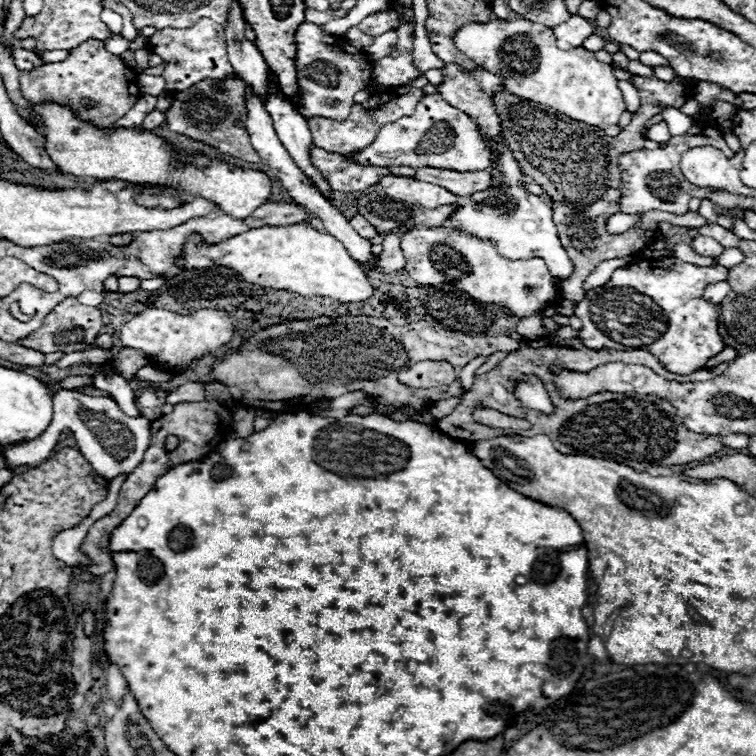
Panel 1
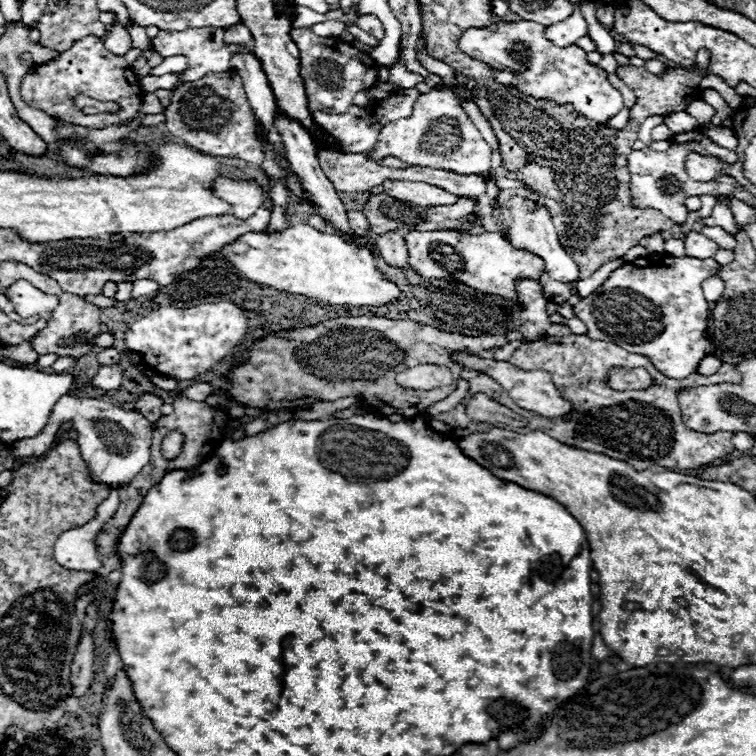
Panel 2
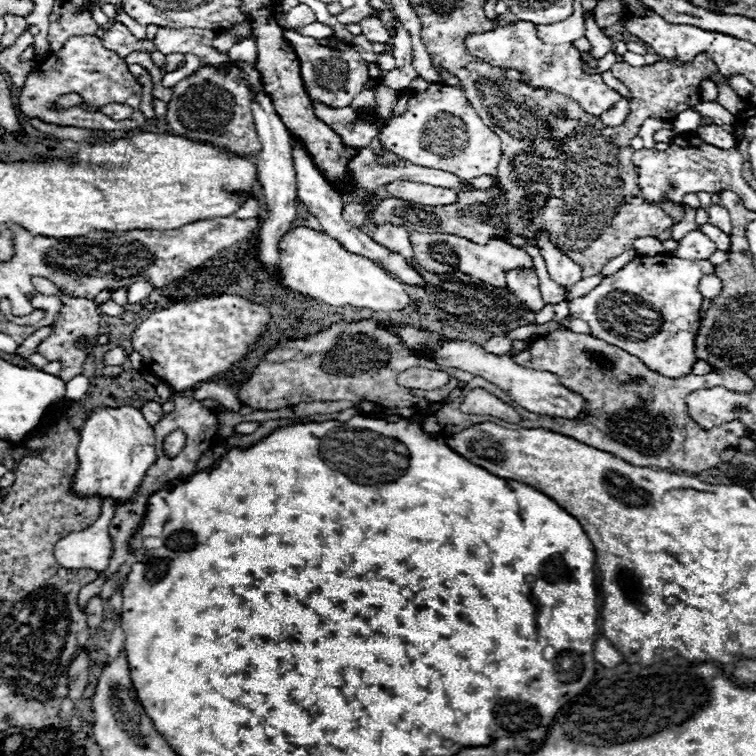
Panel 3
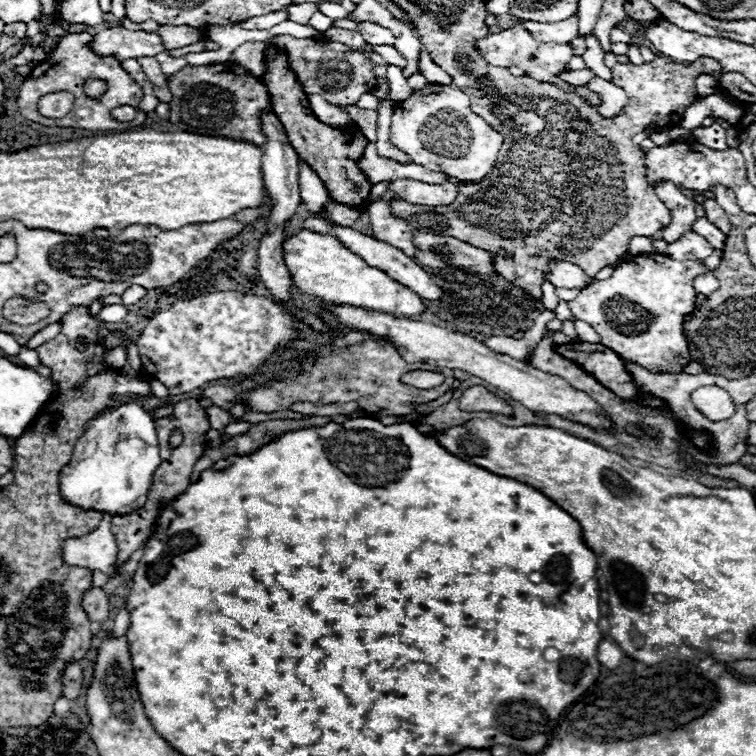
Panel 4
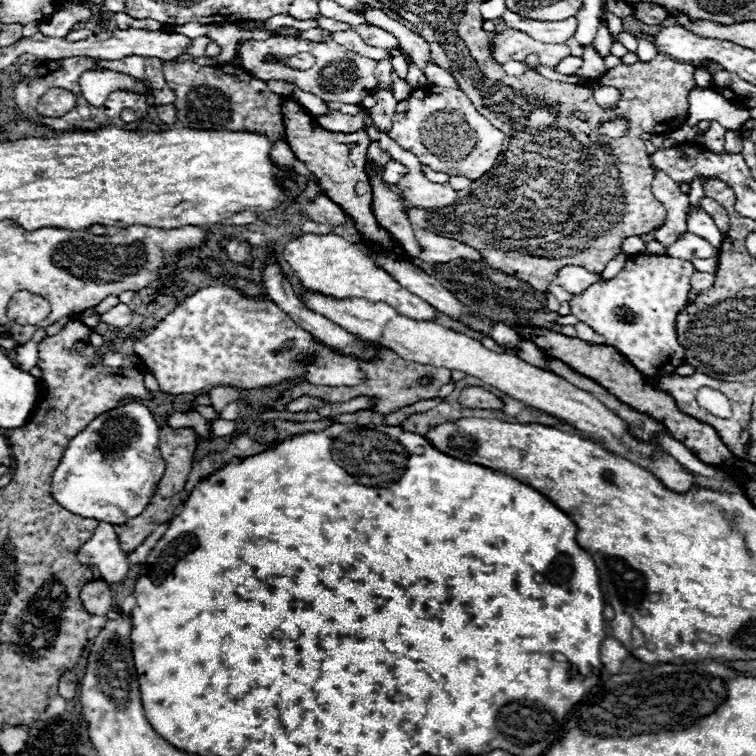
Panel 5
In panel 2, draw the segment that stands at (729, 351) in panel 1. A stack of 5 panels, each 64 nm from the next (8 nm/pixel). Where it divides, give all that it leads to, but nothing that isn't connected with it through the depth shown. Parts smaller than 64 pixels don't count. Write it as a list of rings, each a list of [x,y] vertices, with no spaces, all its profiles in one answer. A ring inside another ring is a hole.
[[[710,355],[700,362],[697,368],[697,372],[706,376],[712,375],[717,372],[721,365],[722,361],[719,358]]]

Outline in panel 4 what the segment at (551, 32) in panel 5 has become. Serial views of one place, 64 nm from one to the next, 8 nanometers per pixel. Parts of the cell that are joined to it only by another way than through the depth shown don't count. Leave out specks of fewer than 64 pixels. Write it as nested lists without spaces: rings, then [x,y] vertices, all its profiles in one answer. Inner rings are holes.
[[[570,16],[568,20],[562,22],[552,22],[552,24],[540,24],[540,22],[530,22],[530,20],[520,20],[536,40],[540,42],[572,42],[574,38],[580,36],[578,32],[578,16]]]

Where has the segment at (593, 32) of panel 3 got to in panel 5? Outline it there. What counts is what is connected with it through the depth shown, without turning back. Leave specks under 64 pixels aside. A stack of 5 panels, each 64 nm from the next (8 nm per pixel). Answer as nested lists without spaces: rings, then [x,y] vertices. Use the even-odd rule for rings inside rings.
[[[592,44],[588,48],[584,48],[582,60],[584,60],[584,64],[576,74],[588,76],[588,78],[600,78],[600,76],[604,76],[604,72],[608,72],[608,68],[604,66],[604,58],[594,50]]]

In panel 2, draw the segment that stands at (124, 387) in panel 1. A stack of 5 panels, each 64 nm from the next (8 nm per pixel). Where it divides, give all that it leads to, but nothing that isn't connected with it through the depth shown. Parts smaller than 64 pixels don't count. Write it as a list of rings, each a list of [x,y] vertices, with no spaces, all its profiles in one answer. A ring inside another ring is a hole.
[[[118,364],[100,366],[98,374],[90,380],[90,384],[102,390],[118,390],[122,386],[122,368]]]

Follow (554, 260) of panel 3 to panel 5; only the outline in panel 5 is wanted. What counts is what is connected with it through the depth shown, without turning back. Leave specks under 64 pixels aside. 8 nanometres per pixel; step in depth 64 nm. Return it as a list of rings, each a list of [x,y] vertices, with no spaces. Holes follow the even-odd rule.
[[[564,266],[564,268],[560,268],[560,272],[558,272],[554,282],[558,286],[562,286],[566,292],[576,296],[576,294],[584,292],[588,286],[592,286],[594,282],[598,282],[600,279],[599,274],[590,274],[580,266]]]

